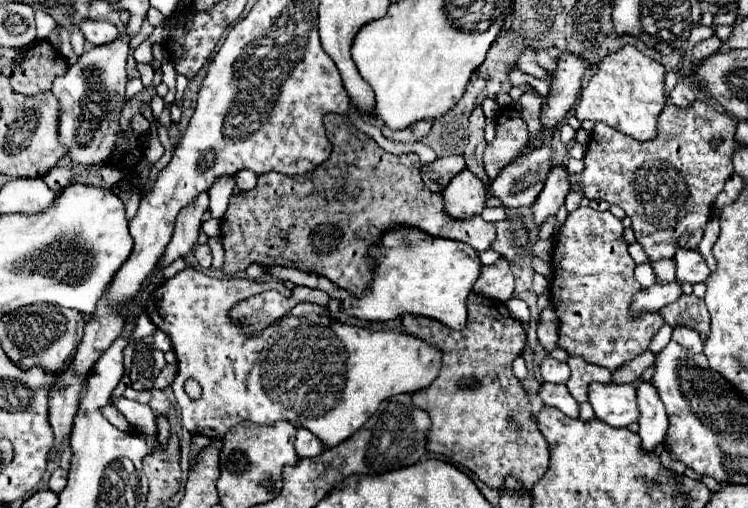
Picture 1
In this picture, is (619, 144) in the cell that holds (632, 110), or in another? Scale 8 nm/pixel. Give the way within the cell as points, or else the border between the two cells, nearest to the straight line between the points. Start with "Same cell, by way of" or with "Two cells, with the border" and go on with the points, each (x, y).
Two cells, with the border (596, 122), (604, 122), (606, 125), (610, 125), (610, 127), (618, 129), (624, 135), (638, 141), (649, 141), (658, 136), (658, 119), (668, 103)

